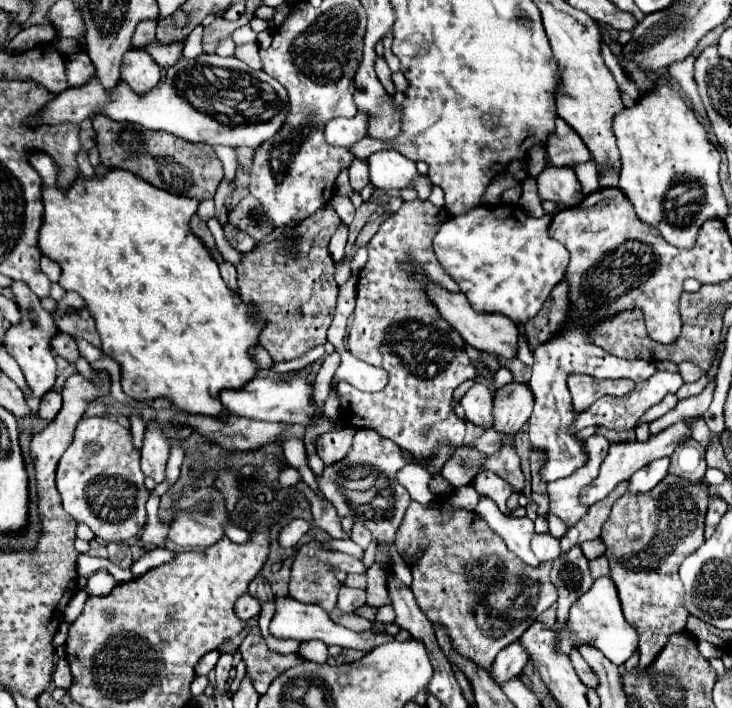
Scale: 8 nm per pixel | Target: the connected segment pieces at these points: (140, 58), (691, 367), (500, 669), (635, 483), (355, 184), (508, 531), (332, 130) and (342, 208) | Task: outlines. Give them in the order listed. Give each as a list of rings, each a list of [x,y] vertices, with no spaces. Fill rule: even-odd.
[[[128,50],[122,58],[120,78],[136,94],[150,92],[160,80],[160,66],[142,50]]]
[[[684,362],[684,364],[678,364],[680,366],[680,376],[684,378],[684,382],[696,382],[698,378],[702,378],[706,372],[702,372],[696,364],[690,364],[690,362]]]
[[[512,642],[508,648],[500,652],[500,656],[496,656],[490,674],[498,684],[502,684],[504,680],[518,676],[524,670],[526,662],[528,662],[528,652],[524,652],[524,646],[520,642]]]
[[[660,458],[660,460],[650,462],[648,466],[640,468],[636,474],[630,476],[628,492],[630,494],[648,492],[650,488],[654,488],[668,474],[668,466],[670,466],[670,458]]]
[[[360,158],[352,160],[348,174],[350,174],[350,186],[354,192],[360,192],[368,184],[368,166]]]
[[[480,496],[476,506],[476,514],[488,522],[488,526],[500,534],[506,546],[528,566],[540,566],[540,560],[530,550],[530,538],[534,536],[534,522],[526,518],[506,518],[494,500],[488,496]]]
[[[358,112],[354,118],[334,118],[326,126],[326,140],[334,146],[352,146],[368,134],[368,116]]]
[[[334,198],[330,202],[330,206],[334,208],[334,212],[340,216],[340,220],[350,226],[352,224],[352,218],[354,218],[354,206],[350,202],[350,198]]]

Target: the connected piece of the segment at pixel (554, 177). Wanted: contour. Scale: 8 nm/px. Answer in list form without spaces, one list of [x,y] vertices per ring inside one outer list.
[[[546,166],[540,172],[540,176],[536,178],[536,182],[538,182],[540,200],[550,200],[556,204],[574,206],[584,198],[582,186],[580,186],[572,168]]]

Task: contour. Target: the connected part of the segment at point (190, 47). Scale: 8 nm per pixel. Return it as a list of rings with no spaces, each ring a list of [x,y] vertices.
[[[198,25],[188,36],[186,45],[183,49],[183,56],[188,59],[194,59],[203,53],[202,36],[203,26]]]

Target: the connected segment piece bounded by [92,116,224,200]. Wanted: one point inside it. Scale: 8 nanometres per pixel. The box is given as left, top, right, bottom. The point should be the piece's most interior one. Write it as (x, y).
(171, 164)

